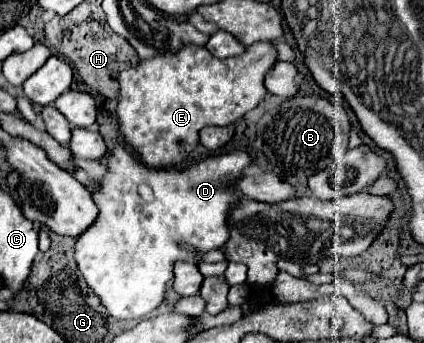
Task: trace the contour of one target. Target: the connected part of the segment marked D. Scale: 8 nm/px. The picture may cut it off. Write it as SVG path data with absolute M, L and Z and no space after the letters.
M125 142L115 144L101 160L105 166L103 178L89 188L93 202L99 208L97 220L75 240L75 260L89 288L99 296L101 304L117 320L139 320L153 312L165 300L167 288L173 286L173 266L179 260L199 264L201 256L213 248L223 248L229 240L229 212L243 198L237 192L237 176L251 166L249 150L231 150L219 156L209 156L185 168L145 168Z

